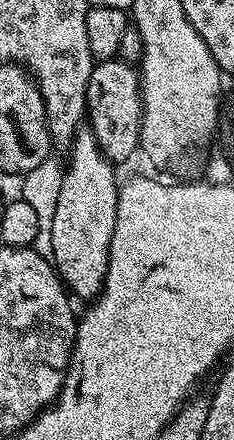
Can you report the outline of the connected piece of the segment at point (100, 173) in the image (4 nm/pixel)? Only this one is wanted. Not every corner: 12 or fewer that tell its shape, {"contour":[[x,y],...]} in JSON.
{"contour":[[88,128],[74,135],[52,265],[75,299],[102,291],[120,178]]}

